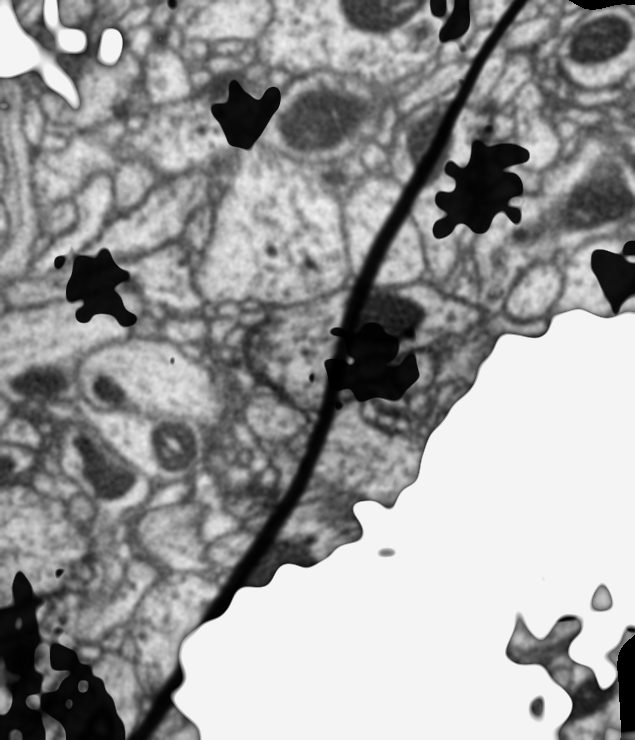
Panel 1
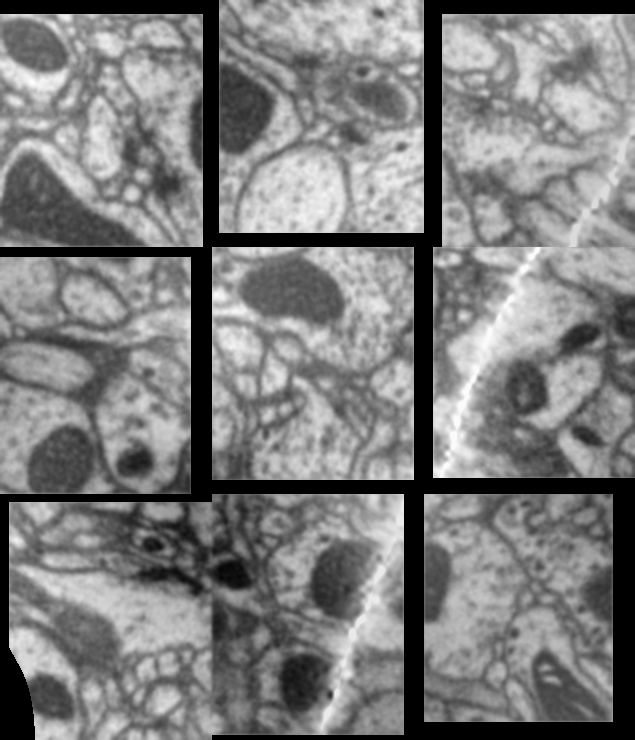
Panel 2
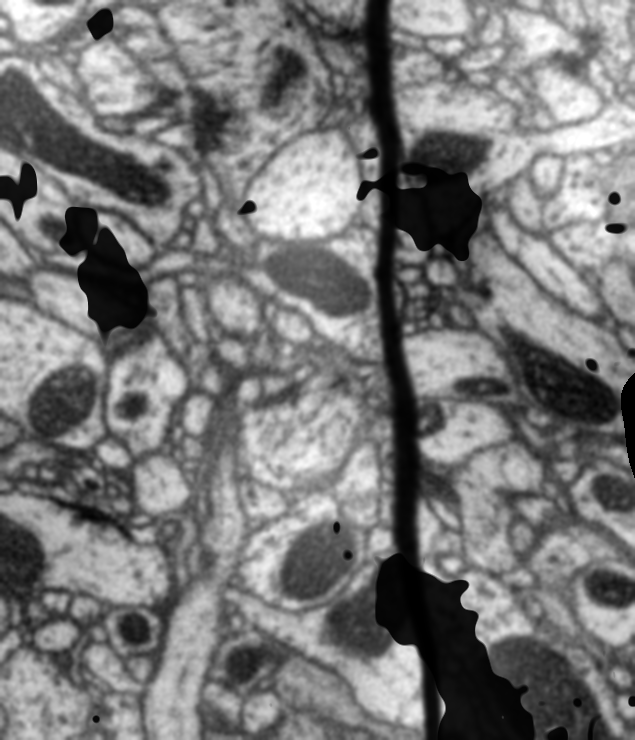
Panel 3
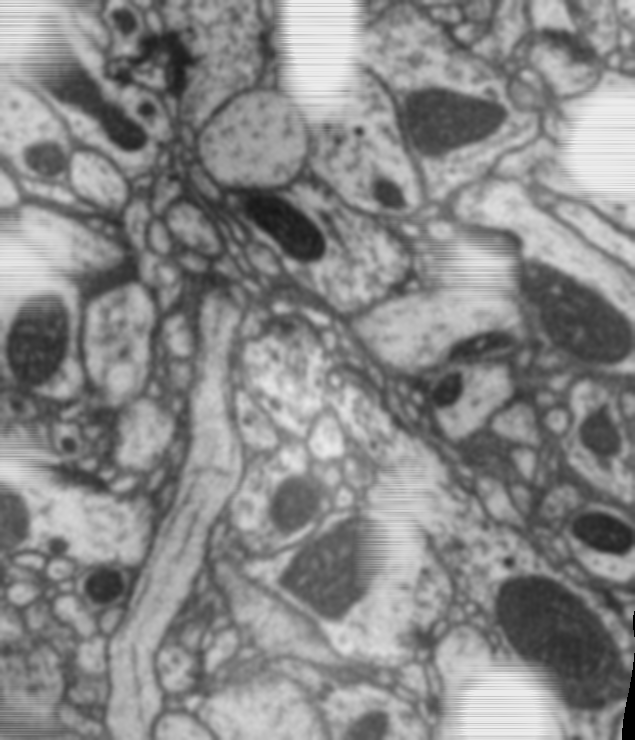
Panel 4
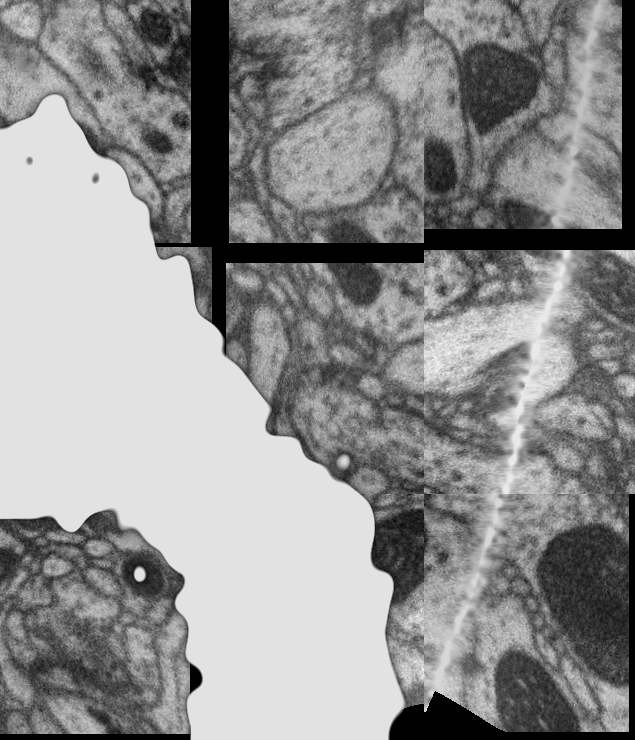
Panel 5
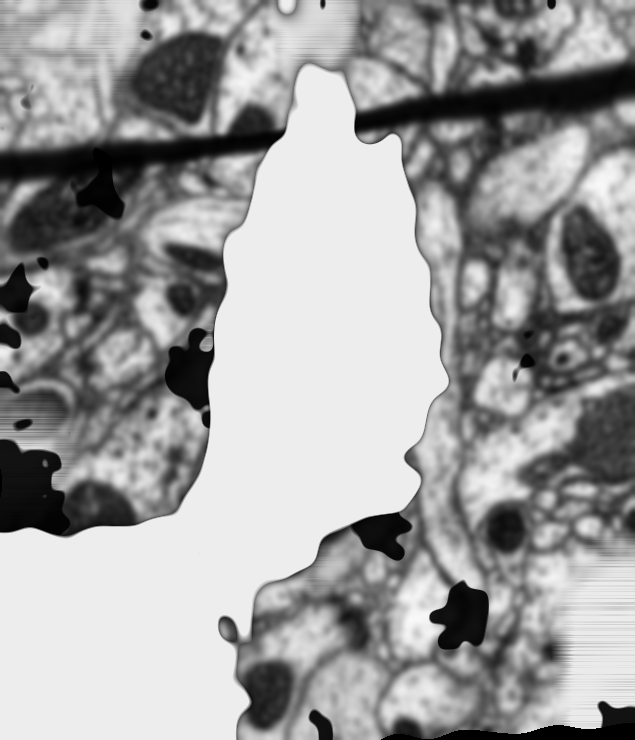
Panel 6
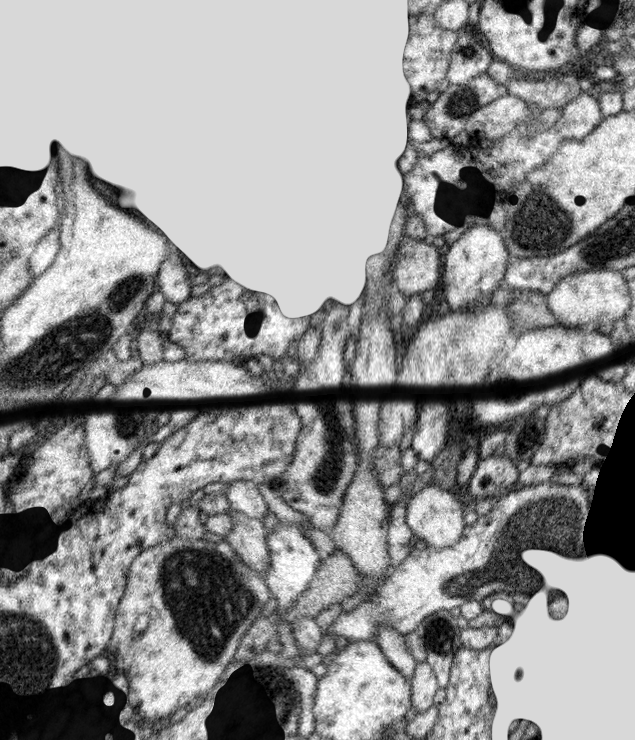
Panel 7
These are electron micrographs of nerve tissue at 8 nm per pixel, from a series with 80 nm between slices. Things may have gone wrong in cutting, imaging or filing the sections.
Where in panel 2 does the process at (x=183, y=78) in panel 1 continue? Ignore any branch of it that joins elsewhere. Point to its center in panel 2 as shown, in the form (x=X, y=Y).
(x=531, y=59)

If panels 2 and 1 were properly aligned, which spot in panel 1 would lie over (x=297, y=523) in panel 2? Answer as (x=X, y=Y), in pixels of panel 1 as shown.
(x=347, y=522)

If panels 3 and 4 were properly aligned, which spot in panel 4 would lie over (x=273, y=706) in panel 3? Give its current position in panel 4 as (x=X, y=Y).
(x=230, y=650)

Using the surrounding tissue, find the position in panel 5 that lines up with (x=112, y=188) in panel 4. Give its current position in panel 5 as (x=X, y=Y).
(x=146, y=191)

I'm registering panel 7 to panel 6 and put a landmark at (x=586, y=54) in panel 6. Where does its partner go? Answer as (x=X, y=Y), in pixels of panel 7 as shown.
(x=526, y=136)

